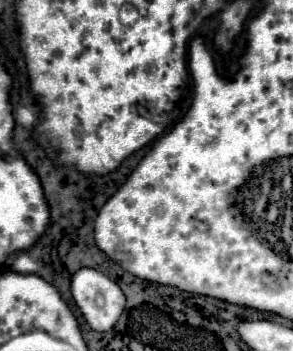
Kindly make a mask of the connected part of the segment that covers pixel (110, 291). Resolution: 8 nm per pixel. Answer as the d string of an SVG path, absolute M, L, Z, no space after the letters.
M80 268L71 282L71 294L88 326L96 332L112 330L124 312L126 299L120 286L98 270Z

